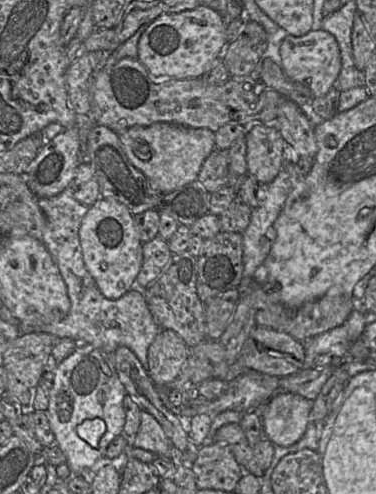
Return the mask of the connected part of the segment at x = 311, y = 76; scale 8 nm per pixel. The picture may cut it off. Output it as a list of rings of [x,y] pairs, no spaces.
[[[314,28],[301,37],[287,35],[279,49],[280,66],[293,82],[307,86],[313,98],[326,95],[336,88],[336,80],[342,67],[341,54],[335,37],[329,32]]]

